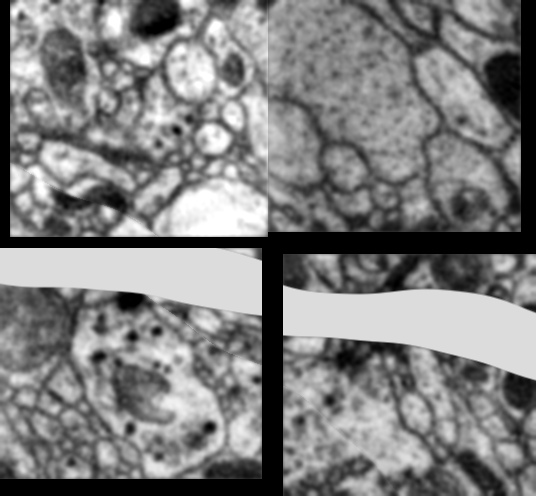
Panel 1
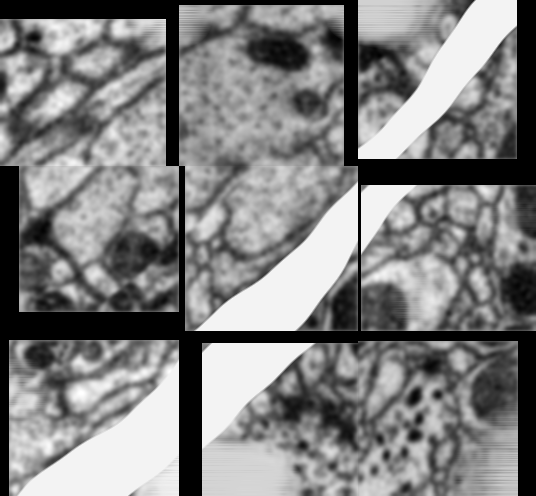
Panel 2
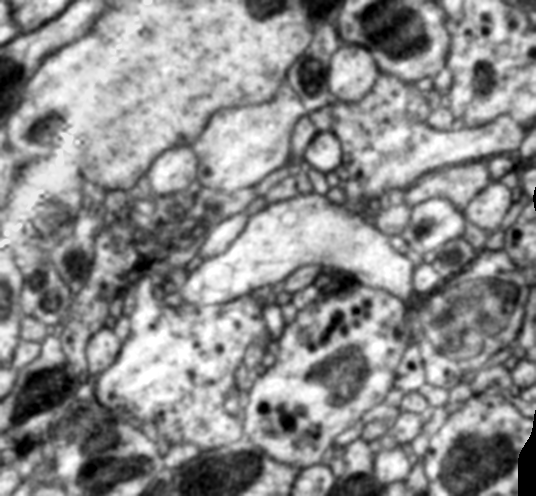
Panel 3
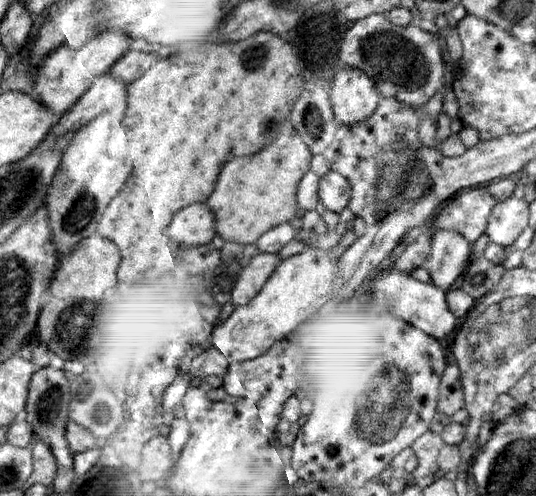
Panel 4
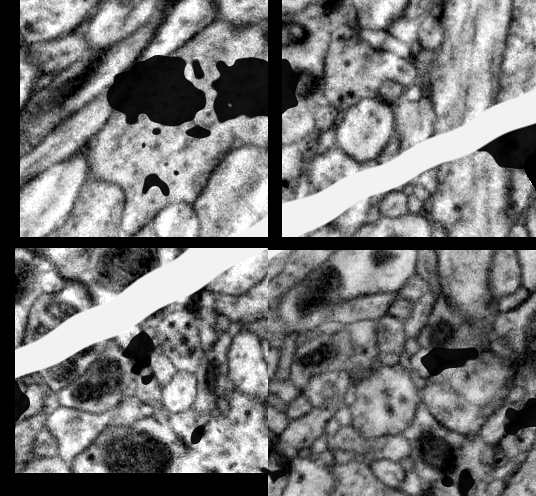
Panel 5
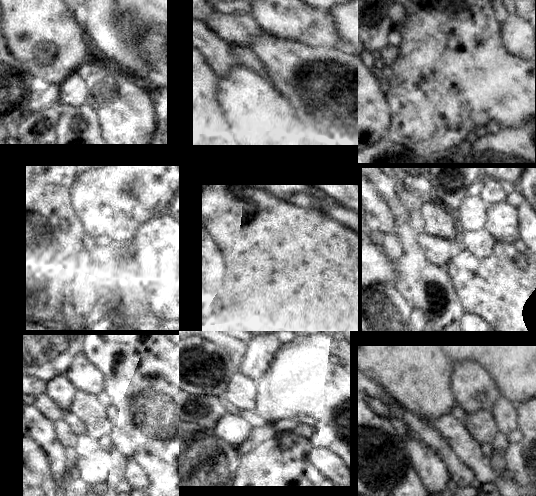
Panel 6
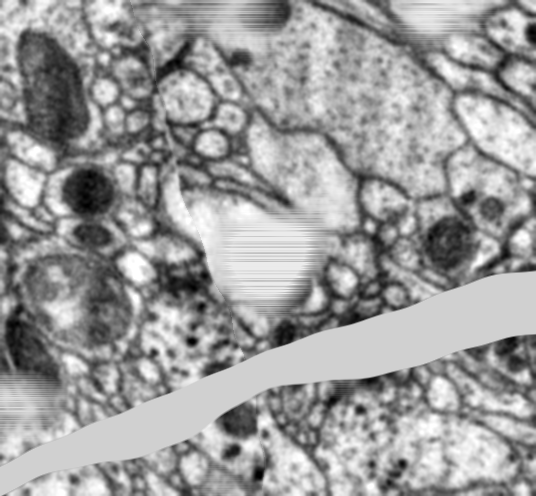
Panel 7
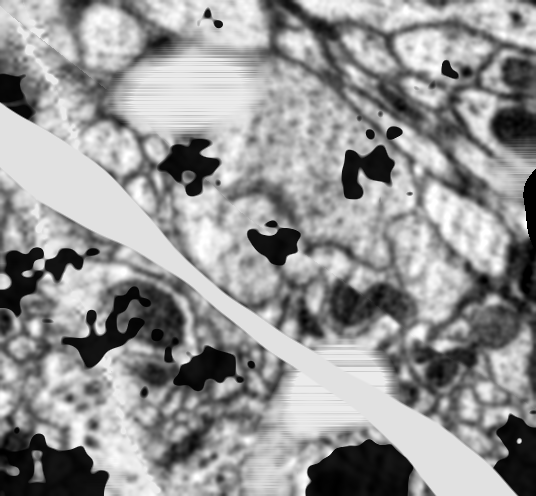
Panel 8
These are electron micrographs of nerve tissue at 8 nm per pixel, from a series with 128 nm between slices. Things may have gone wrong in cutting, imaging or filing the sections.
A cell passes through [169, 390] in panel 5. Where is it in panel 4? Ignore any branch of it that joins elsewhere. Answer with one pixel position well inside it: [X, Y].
[157, 463]

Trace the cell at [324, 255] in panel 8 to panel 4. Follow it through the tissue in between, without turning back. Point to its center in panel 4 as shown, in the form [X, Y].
[194, 227]

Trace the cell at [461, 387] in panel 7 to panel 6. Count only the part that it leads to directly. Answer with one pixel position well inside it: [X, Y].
[379, 218]

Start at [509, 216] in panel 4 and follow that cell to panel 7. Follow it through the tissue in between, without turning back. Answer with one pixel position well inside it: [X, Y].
[25, 184]

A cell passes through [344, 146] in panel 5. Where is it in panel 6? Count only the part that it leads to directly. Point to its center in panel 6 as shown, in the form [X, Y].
[164, 251]

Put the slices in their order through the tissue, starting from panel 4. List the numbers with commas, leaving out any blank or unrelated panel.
4, 3, 1, 6, 7, 2, 8, 5

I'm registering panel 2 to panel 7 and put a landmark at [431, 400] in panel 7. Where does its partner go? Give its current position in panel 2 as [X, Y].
[241, 427]

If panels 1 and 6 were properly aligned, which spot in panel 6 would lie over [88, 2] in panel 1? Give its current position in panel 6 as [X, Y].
[60, 179]

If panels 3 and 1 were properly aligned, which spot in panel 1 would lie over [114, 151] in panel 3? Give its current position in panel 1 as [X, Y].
[399, 144]

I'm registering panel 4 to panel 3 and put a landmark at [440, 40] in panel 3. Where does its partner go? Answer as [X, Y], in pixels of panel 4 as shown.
[437, 67]

